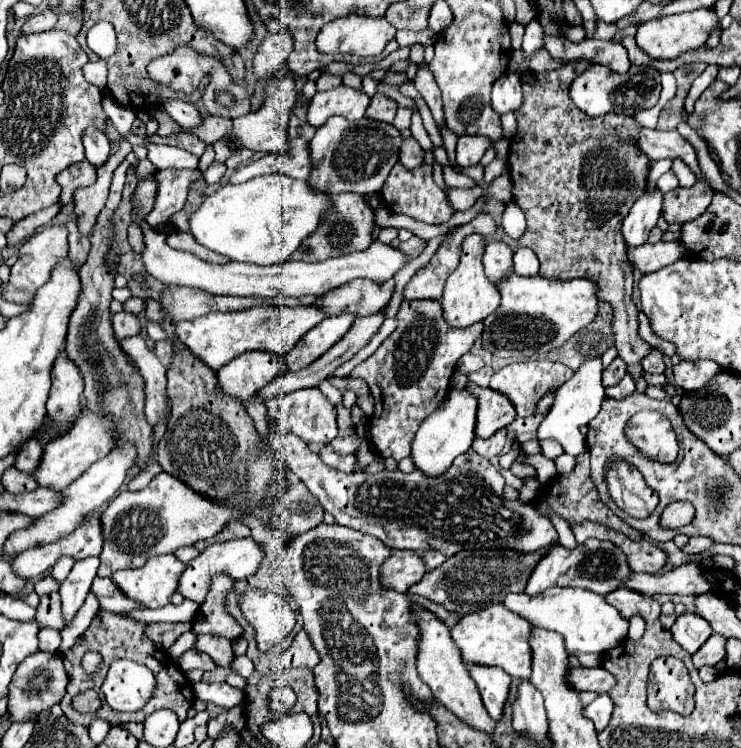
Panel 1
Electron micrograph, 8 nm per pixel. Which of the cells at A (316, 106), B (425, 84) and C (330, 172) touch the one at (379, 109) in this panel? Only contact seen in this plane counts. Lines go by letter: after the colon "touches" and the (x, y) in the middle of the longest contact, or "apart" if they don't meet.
A: touches (367, 107)
B: apart
C: touches (377, 120)

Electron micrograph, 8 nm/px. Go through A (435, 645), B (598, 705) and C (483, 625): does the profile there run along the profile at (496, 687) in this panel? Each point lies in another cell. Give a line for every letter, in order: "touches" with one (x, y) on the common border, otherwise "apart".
A: touches (479, 694)
B: apart
C: touches (492, 666)

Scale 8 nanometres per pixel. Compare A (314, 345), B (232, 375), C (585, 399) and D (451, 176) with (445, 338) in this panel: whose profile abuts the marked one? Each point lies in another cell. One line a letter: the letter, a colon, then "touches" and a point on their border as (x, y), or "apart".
A: apart
B: apart
C: apart
D: apart

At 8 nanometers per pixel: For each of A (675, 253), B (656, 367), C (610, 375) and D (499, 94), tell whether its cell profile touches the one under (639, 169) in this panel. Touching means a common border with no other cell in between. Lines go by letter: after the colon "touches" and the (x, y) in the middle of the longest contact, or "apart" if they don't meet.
A: touches (628, 260)
B: touches (646, 356)
C: touches (622, 360)
D: touches (522, 92)

